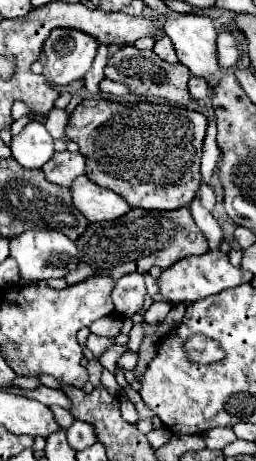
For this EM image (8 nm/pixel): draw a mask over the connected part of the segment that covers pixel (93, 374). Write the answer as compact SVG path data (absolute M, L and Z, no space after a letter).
M94 358L86 365L86 370L88 370L88 376L90 376L90 382L94 386L100 384L100 374L102 374L102 364L100 364L99 359Z

